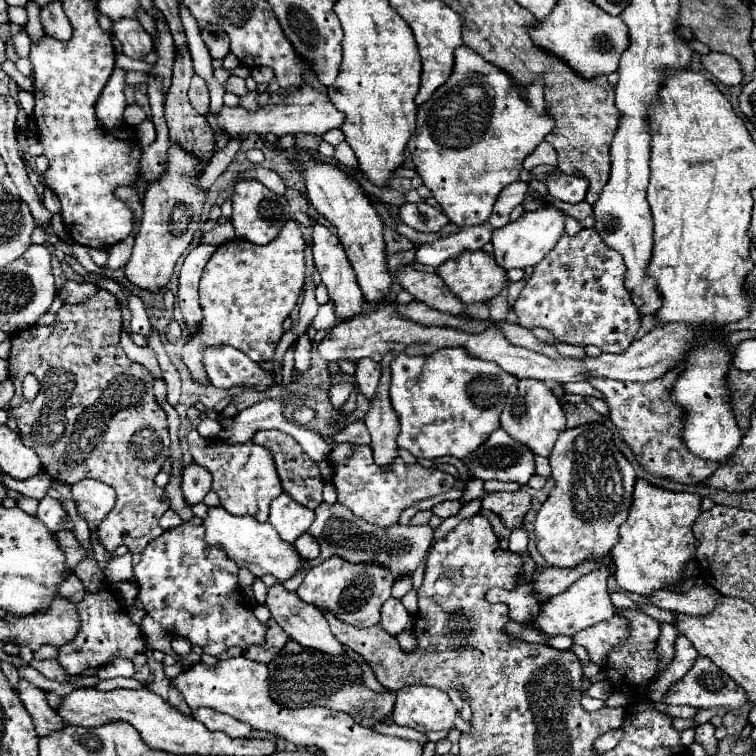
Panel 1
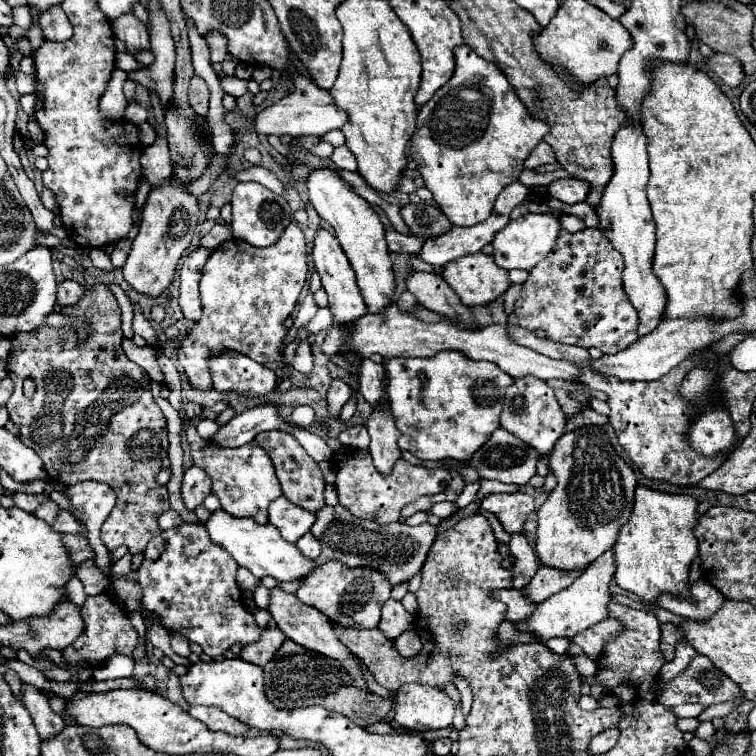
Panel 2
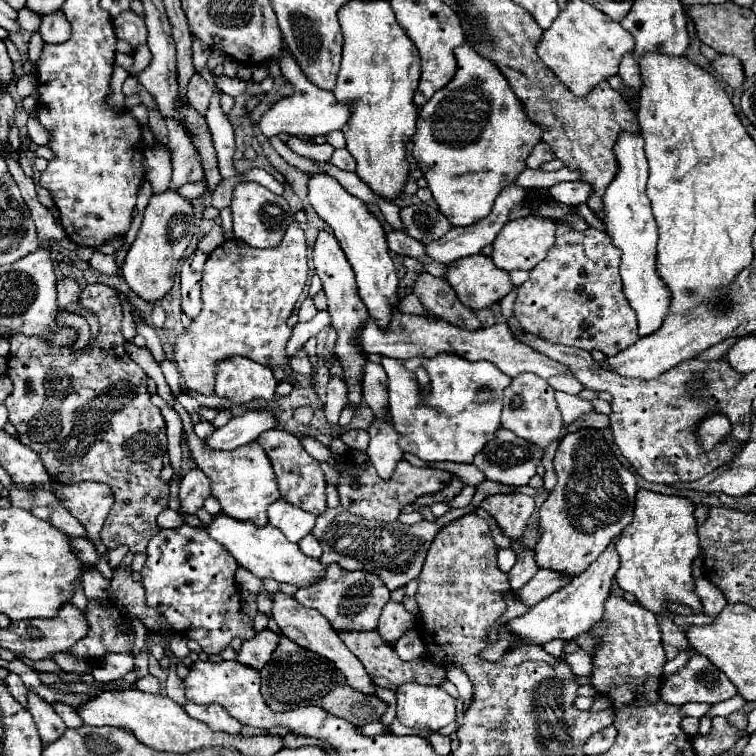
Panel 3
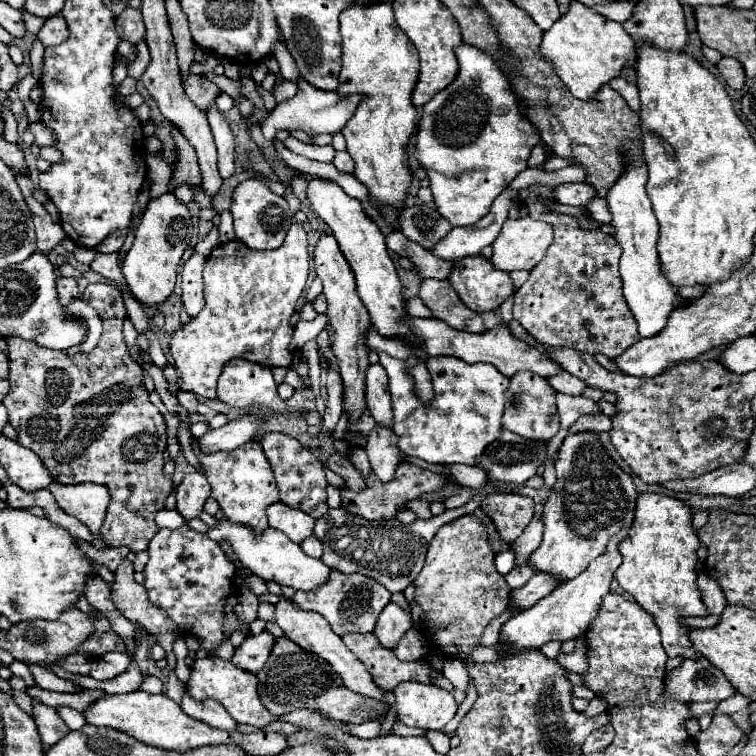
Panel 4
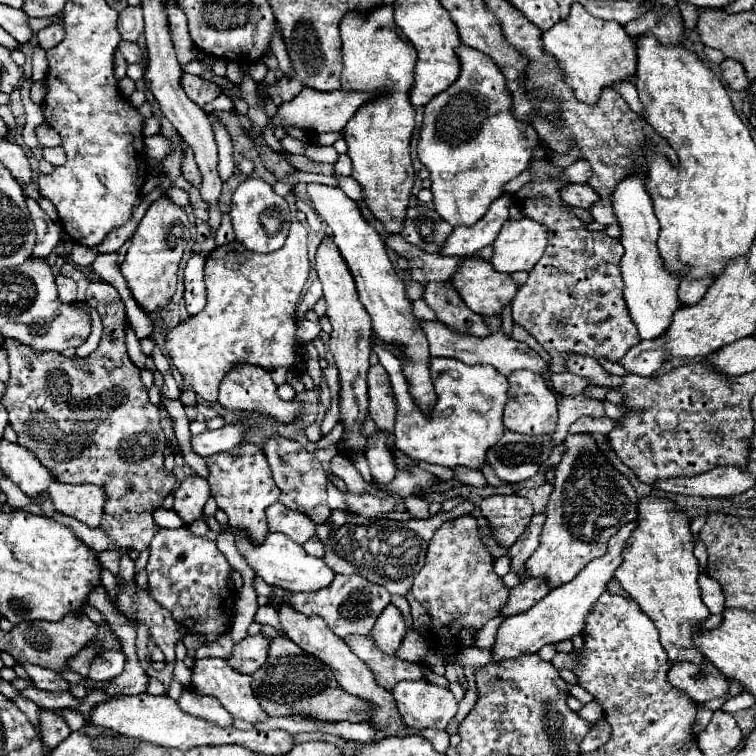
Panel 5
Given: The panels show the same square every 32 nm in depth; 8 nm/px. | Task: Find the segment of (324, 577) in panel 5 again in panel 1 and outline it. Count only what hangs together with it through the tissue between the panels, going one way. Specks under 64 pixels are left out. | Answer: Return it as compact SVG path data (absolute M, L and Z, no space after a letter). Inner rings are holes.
M222 506L208 508L208 516L204 518L206 542L214 548L220 548L228 560L236 562L240 568L248 568L254 576L272 574L280 582L288 580L302 568L302 558L294 550L292 544L280 540L278 532L268 522L256 522L252 516L232 516Z

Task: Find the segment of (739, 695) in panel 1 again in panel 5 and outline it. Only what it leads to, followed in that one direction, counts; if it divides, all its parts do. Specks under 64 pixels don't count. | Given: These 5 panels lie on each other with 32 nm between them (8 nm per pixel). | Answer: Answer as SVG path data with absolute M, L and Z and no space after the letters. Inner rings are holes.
M678 662L668 670L668 682L692 702L724 698L730 692L730 682L710 662Z

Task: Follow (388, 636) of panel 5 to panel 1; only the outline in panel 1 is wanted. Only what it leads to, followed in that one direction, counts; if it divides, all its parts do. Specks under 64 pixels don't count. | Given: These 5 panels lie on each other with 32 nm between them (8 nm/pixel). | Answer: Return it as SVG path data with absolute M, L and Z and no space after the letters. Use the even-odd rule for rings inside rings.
M388 598L388 602L384 602L384 608L382 608L380 624L384 626L386 632L392 632L392 636L398 636L402 630L410 626L410 614L406 612L406 608L398 598Z

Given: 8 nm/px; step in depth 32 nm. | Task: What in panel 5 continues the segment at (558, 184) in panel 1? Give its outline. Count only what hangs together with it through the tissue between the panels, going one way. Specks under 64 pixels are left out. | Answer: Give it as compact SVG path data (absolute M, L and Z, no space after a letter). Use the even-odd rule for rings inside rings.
M568 184L566 188L560 188L560 200L564 204L588 210L592 202L598 200L598 196L590 184Z

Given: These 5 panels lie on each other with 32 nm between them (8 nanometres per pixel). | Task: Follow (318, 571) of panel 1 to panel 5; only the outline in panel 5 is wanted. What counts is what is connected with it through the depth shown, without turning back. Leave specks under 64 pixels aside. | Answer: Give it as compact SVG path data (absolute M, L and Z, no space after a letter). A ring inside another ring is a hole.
M336 574L328 588L320 588L320 590L312 592L312 594L296 592L296 594L290 596L288 602L298 612L322 616L336 636L346 638L350 634L370 634L372 632L376 618L390 604L390 592L386 588L378 586L378 584L372 584L364 576L358 576L358 574L352 574L352 576Z

